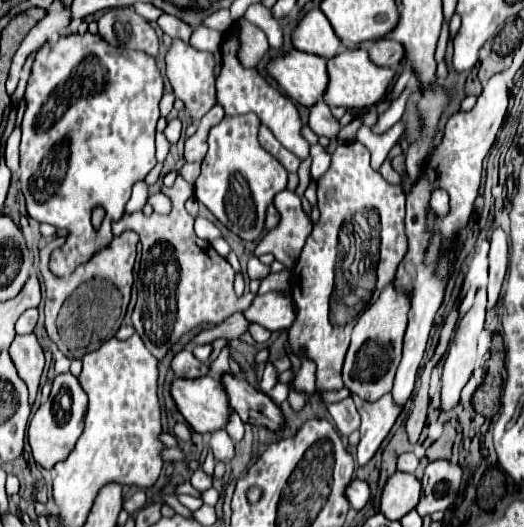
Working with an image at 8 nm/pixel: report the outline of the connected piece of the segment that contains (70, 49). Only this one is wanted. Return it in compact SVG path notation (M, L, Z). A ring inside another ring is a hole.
M69 34L69 36L61 36L57 42L45 42L37 54L35 54L35 62L31 68L31 76L27 82L27 90L25 90L25 116L23 116L23 124L21 124L21 168L19 168L19 182L21 182L21 192L25 194L27 200L27 214L31 218L35 218L37 222L47 222L53 224L57 228L67 228L69 230L69 238L67 242L57 248L51 254L51 272L55 276L65 276L69 272L73 272L77 266L85 264L97 250L101 250L103 246L107 246L111 242L111 222L119 220L123 216L125 204L131 198L131 186L137 180L143 180L149 170L157 164L155 160L155 124L159 120L159 102L163 98L163 76L157 68L155 58L149 58L149 54L139 54L137 50L113 50L113 46L105 44L105 40L99 34ZM95 206L103 206L105 210L105 218L99 226L99 230L93 228L91 224L91 212Z

